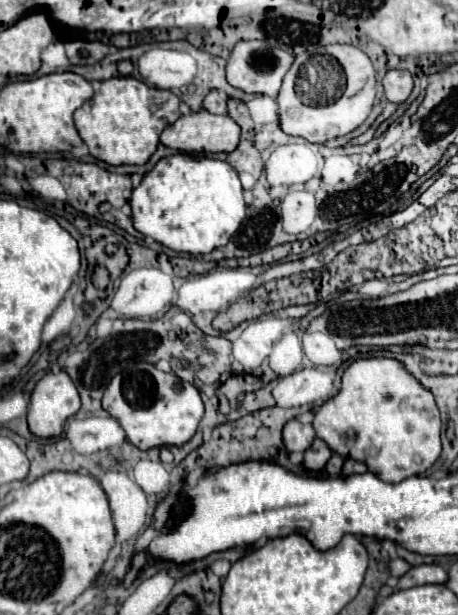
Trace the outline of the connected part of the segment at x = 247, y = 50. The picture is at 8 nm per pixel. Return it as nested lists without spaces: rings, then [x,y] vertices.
[[[262,40],[238,42],[228,58],[228,64],[226,64],[226,80],[234,88],[240,88],[248,94],[266,94],[266,96],[276,98],[280,84],[282,84],[282,76],[286,74],[290,64],[292,64],[292,56],[288,52],[278,50],[278,48],[270,48]]]

